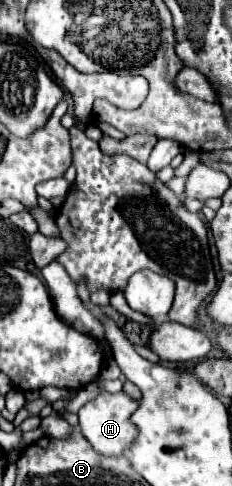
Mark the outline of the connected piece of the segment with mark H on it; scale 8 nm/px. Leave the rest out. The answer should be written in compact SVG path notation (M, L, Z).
M123 390L115 392L115 394L103 392L79 410L79 428L81 428L83 436L91 442L95 452L99 452L103 456L121 456L131 446L131 442L135 442L135 438L139 436L139 428L131 422L131 414L137 408L139 408L139 400L125 394Z

